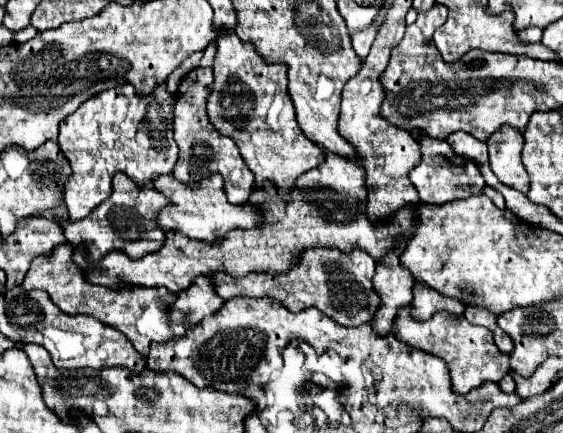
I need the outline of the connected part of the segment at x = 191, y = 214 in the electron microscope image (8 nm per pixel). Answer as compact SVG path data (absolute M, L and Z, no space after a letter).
M172 174L156 178L154 190L158 190L168 200L168 206L164 206L156 214L158 226L162 226L162 230L174 228L174 230L180 230L182 234L186 234L190 238L198 238L198 240L206 240L206 242L214 242L216 238L224 236L226 232L230 232L234 228L258 226L258 222L262 218L260 212L252 204L234 206L234 204L226 202L226 194L224 194L222 186L224 186L224 180L218 174L212 174L210 178L206 178L194 186L186 186L182 182L178 182Z

